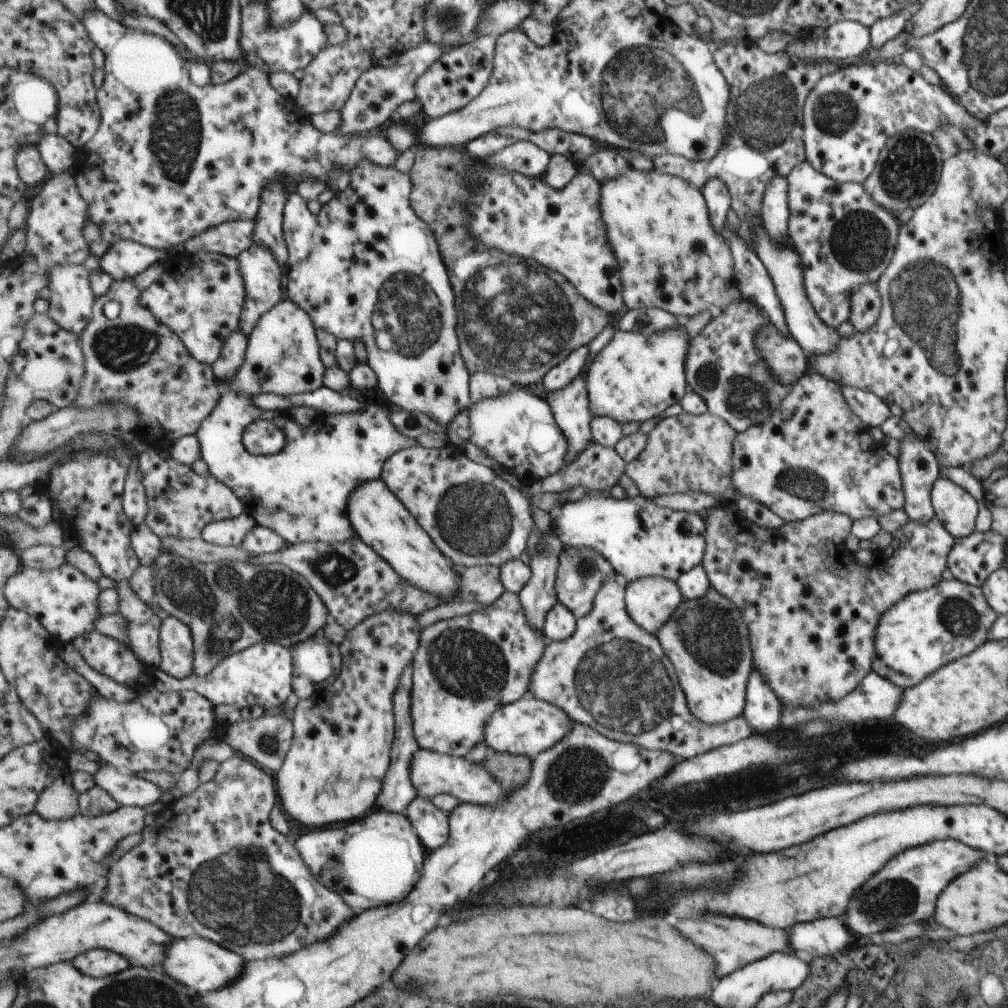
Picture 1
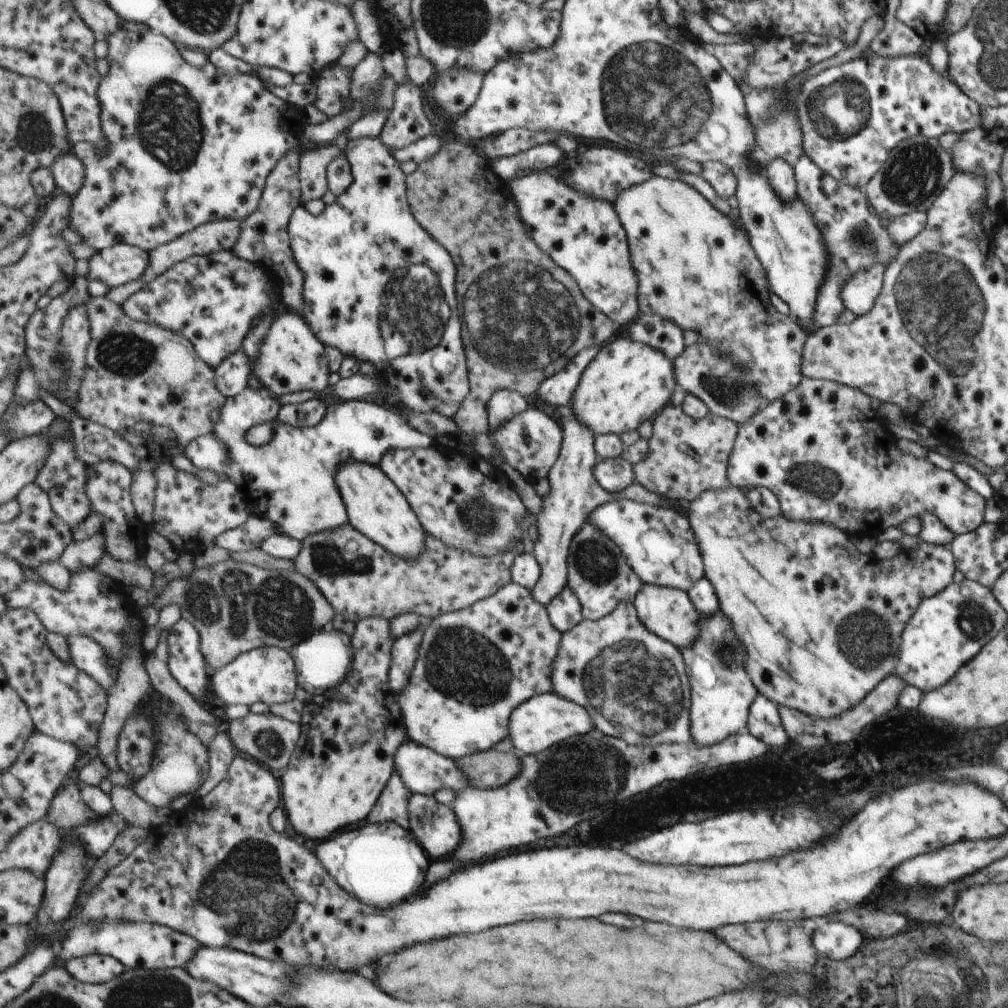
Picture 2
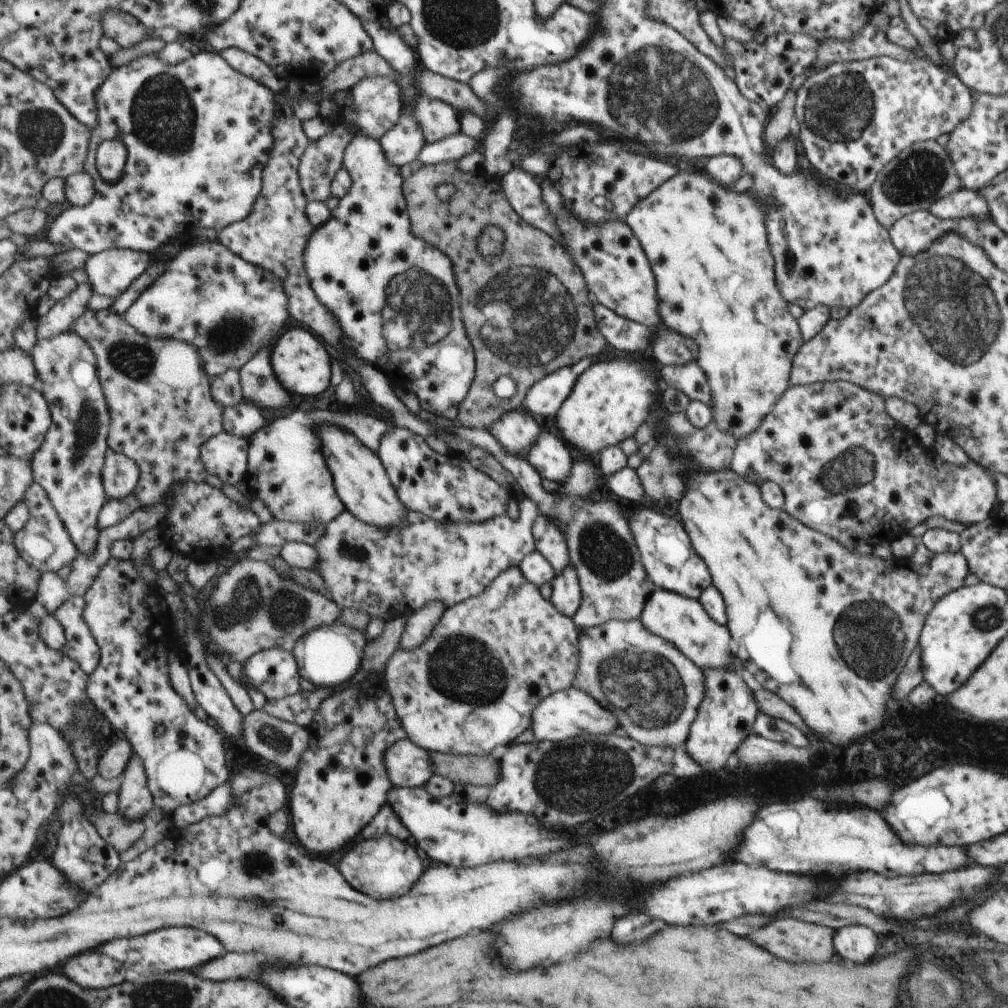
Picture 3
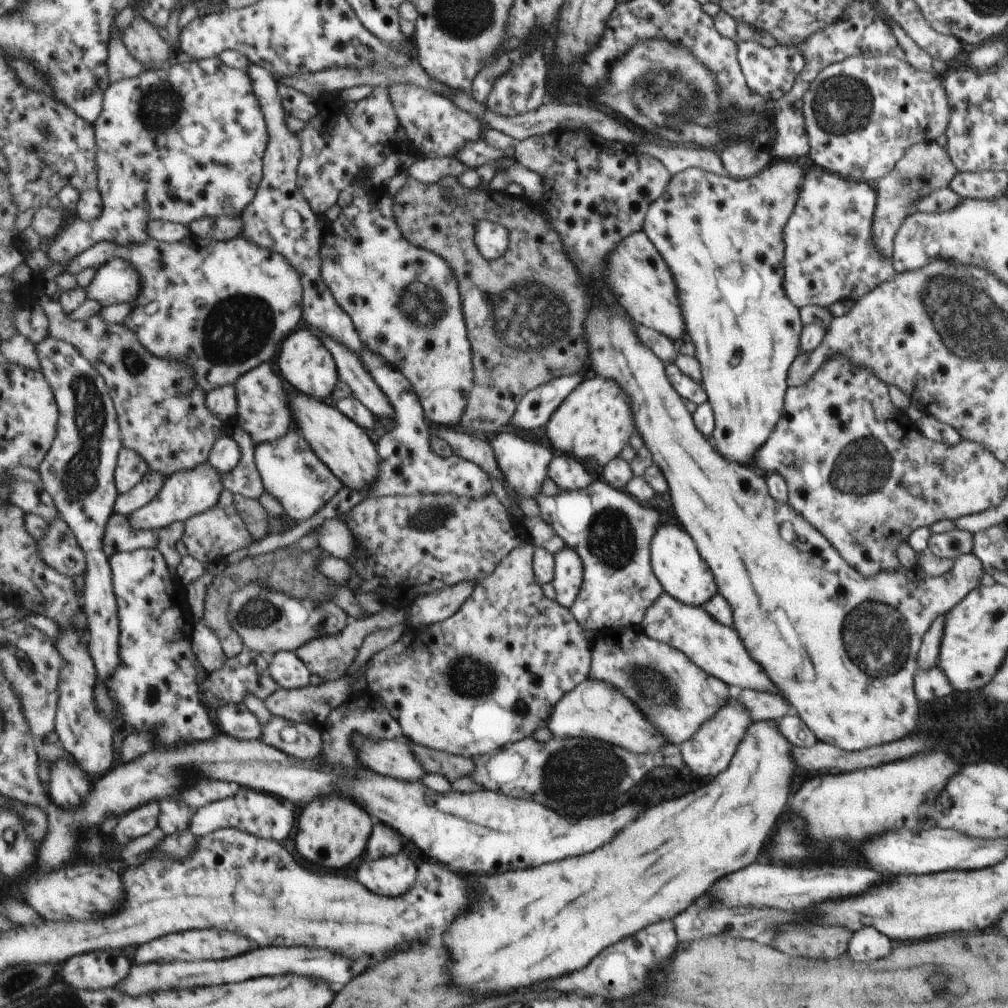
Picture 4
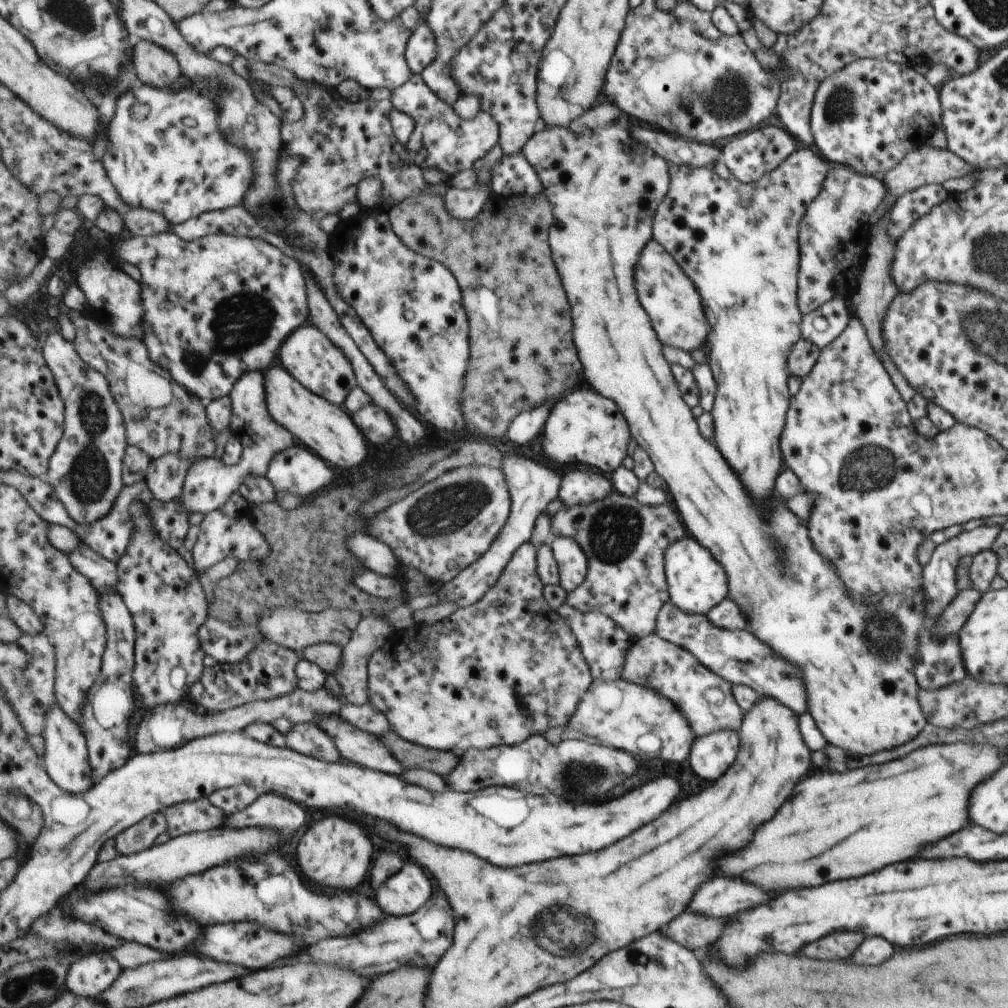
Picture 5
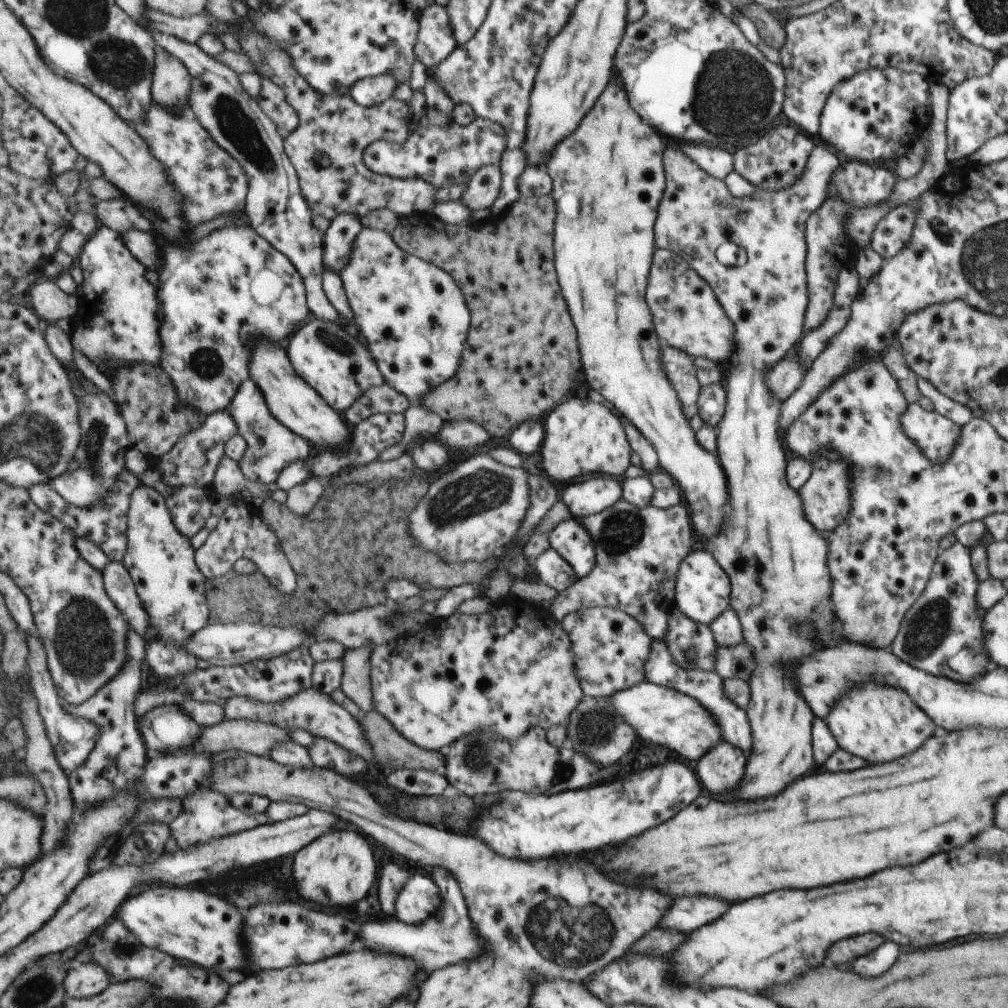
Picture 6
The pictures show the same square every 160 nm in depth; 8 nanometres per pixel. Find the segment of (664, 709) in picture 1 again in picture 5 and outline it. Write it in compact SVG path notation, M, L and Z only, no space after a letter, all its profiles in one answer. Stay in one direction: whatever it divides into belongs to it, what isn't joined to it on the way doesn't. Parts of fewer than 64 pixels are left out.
M654 632L649 636L633 639L626 652L620 678L644 687L649 687L672 703L686 716L691 730L698 737L713 731L735 731L741 729L745 713L731 692L731 684L700 663L690 651L662 639Z

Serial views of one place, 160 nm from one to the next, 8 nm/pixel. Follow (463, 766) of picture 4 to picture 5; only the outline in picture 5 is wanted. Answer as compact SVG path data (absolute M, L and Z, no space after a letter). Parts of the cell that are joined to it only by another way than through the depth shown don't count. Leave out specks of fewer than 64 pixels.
M392 729L384 732L381 737L385 746L407 769L427 769L447 780L460 761L460 757L455 752L425 748L423 745L405 740Z

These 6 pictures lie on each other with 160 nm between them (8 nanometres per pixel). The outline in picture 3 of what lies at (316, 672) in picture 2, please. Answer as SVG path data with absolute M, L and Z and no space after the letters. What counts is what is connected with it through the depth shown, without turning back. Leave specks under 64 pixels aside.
M338 625L319 627L301 638L293 650L302 677L318 687L339 687L349 682L364 662L369 644L366 630L350 631Z

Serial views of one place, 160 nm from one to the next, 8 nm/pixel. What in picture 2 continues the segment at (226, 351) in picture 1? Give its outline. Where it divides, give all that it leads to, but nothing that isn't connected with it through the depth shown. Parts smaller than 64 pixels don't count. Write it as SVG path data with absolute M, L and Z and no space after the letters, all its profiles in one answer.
M244 350L232 354L216 368L219 390L229 397L241 394L249 386L252 364Z

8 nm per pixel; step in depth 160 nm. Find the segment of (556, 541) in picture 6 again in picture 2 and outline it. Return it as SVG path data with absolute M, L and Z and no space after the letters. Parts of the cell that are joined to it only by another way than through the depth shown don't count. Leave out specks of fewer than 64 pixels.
M569 585L547 607L555 628L558 628L563 633L569 632L581 621L585 620L582 602Z

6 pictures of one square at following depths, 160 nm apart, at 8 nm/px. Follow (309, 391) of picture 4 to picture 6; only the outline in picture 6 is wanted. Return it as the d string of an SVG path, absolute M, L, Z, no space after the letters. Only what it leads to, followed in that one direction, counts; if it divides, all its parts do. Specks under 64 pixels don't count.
M316 317L296 330L289 344L289 356L295 362L299 374L341 413L351 408L369 388L386 384L385 375L370 347L348 334L343 326L334 321Z

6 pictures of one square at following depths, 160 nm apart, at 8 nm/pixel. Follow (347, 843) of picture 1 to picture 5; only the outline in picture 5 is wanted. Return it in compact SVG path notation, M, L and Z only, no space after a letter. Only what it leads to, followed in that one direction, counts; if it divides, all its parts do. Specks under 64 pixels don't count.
M409 862L397 876L379 888L379 904L391 916L407 916L417 912L431 898L433 884L421 866Z

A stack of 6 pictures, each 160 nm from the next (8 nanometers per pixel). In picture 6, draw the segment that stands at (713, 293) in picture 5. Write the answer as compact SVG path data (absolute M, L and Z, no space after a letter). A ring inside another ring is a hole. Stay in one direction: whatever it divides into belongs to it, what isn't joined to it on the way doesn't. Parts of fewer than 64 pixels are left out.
M671 143L667 147L667 158L663 158L663 162L667 162L667 194L663 195L663 206L659 207L659 222L655 222L655 246L660 249L667 249L671 252L678 254L679 258L686 259L690 267L711 287L714 291L715 298L722 305L722 309L726 311L727 318L734 323L734 353L727 360L727 364L721 368L723 370L723 380L725 380L725 394L726 403L724 406L725 412L723 413L721 424L717 424L717 454L719 454L719 462L723 462L723 470L727 470L727 482L731 482L731 518L727 518L727 530L723 530L723 534L719 534L719 538L711 538L705 542L707 552L711 550L711 554L715 554L715 558L719 558L719 566L723 566L723 570L727 570L727 574L731 574L731 608L737 615L740 627L742 630L742 640L745 644L751 646L755 678L748 678L748 687L751 694L748 698L746 706L746 714L749 717L751 724L751 734L755 734L755 746L751 748L751 754L747 758L747 778L739 784L739 798L743 800L755 800L755 798L765 798L765 796L773 796L779 792L779 788L791 784L793 780L797 780L799 776L805 776L811 766L813 766L813 756L811 756L811 720L813 714L811 710L807 710L807 704L803 702L803 698L797 694L797 686L793 682L793 670L789 670L789 666L795 666L797 658L809 656L813 650L819 648L819 644L813 640L813 636L805 636L805 634L815 634L819 630L827 630L831 626L833 612L829 602L830 590L833 588L831 577L829 576L829 567L826 565L826 554L829 552L829 546L826 541L825 535L822 531L818 531L806 518L803 512L801 499L798 492L786 481L786 459L788 453L785 451L784 444L779 438L779 418L781 416L781 404L775 394L771 392L769 384L767 384L767 374L770 374L769 368L773 364L786 358L786 356L793 351L795 346L801 338L803 332L803 310L806 310L808 305L807 297L809 292L806 290L806 241L805 241L805 224L807 217L822 205L822 202L827 199L826 190L830 178L834 174L834 170L839 168L841 159L838 155L831 154L825 148L816 146L814 152L811 152L807 157L806 168L803 169L802 175L790 187L778 190L768 191L765 189L758 189L751 197L735 198L730 195L728 188L724 182L713 178L708 175L698 164L695 164L681 149L677 148L678 143ZM723 242L733 242L737 246L742 246L746 252L746 262L743 266L726 267L721 265L715 259L715 249Z

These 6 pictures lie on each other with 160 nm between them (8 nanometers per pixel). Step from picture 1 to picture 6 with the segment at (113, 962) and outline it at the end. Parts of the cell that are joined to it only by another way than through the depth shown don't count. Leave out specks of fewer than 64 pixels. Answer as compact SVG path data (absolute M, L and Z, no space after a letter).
M76 962L71 965L64 980L66 996L72 999L93 998L109 988L110 980L104 966Z

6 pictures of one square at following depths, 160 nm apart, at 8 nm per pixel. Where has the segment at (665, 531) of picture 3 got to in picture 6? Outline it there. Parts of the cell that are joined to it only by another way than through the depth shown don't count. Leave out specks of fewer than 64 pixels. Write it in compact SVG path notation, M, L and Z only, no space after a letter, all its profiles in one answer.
M703 548L691 551L678 568L677 584L674 586L674 601L677 608L696 623L709 625L729 608L729 582L725 572Z

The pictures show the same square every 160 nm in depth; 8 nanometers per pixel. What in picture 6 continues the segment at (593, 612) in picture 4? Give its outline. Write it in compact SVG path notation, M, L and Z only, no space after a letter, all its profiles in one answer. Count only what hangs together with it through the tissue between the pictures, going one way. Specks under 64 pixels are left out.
M619 499L609 508L599 512L599 514L583 517L581 519L577 518L577 520L581 521L592 534L593 540L596 544L597 562L595 568L593 568L589 576L579 578L579 580L575 582L573 586L570 586L562 593L559 592L558 595L553 599L550 611L556 618L557 622L562 623L563 619L569 613L574 613L583 609L590 609L593 607L611 607L622 610L624 613L631 615L635 620L637 620L637 622L639 622L640 626L644 628L644 631L650 635L651 639L661 640L666 636L666 630L668 629L667 620L669 618L669 614L671 613L671 610L674 610L675 606L677 606L677 603L674 601L674 586L677 584L678 568L679 565L681 565L682 560L689 554L689 550L691 550L691 526L689 526L689 516L687 516L685 508L683 508L681 504L670 506L667 508L667 510L659 509L653 505L639 508L633 506L631 503L625 502L623 499Z

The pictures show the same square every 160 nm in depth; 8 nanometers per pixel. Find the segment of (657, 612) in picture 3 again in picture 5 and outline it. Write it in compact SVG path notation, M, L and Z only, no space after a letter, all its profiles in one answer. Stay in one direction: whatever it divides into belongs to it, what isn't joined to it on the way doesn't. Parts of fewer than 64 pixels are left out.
M670 600L659 609L657 628L654 633L690 651L700 663L705 664L712 672L726 679L731 685L749 686L758 696L773 697L777 702L783 703L783 706L791 706L791 710L795 710L797 715L807 710L805 688L799 676L801 674L799 668L775 656L775 652L769 650L763 642L759 642L753 634L714 627L706 615L685 614Z

